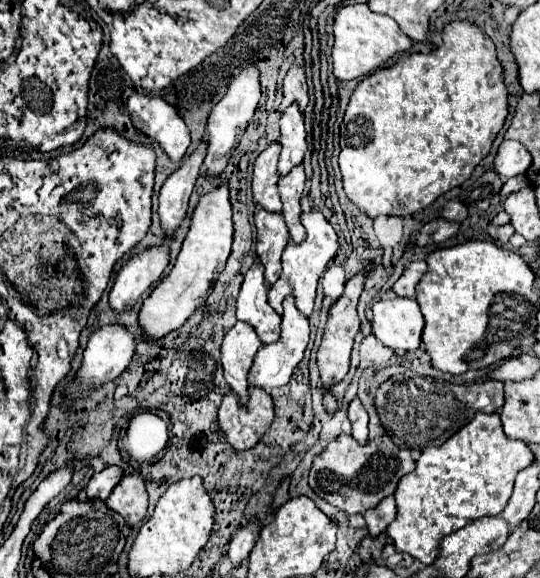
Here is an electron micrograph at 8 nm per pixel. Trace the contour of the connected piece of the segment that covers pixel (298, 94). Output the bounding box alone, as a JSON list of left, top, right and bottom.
[280,65,308,111]

